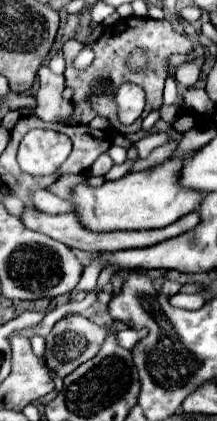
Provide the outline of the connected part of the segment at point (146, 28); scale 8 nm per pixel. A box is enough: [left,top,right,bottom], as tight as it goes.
[62,18,192,134]

